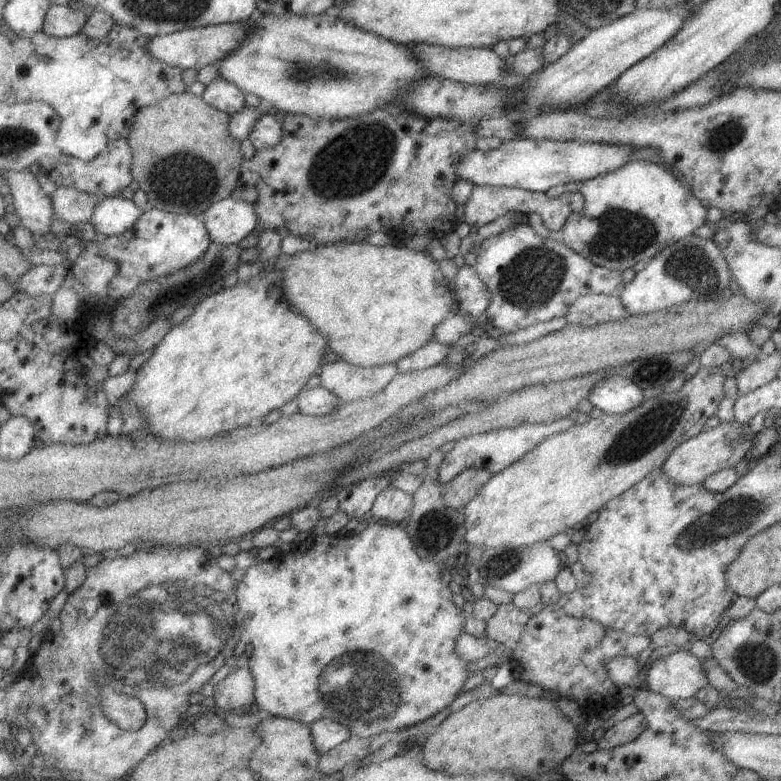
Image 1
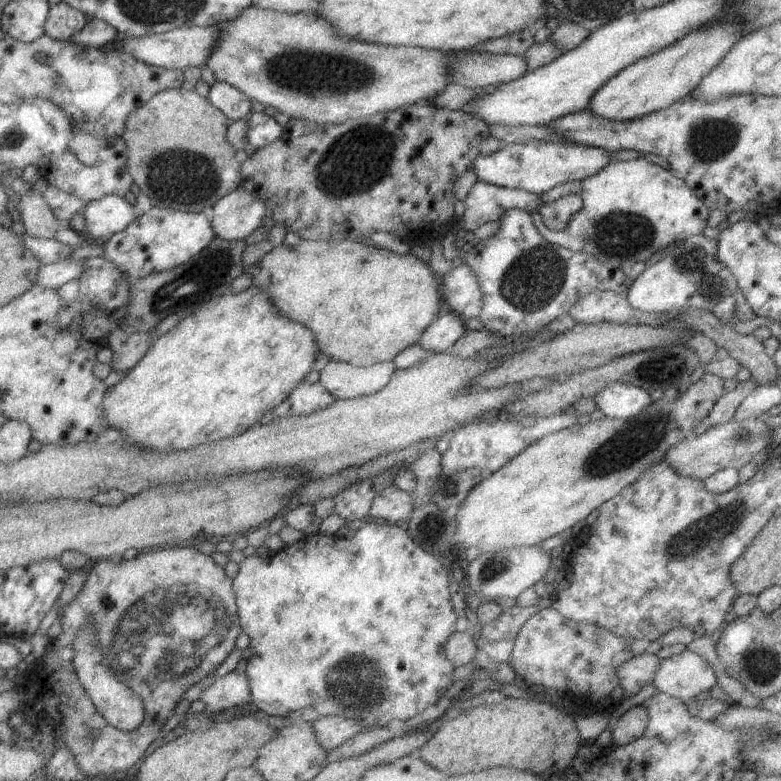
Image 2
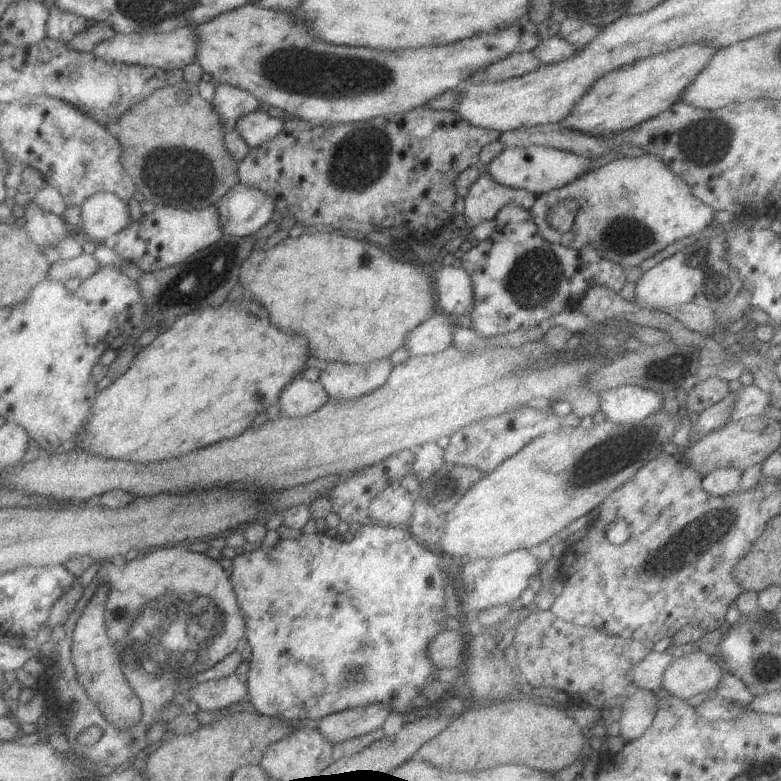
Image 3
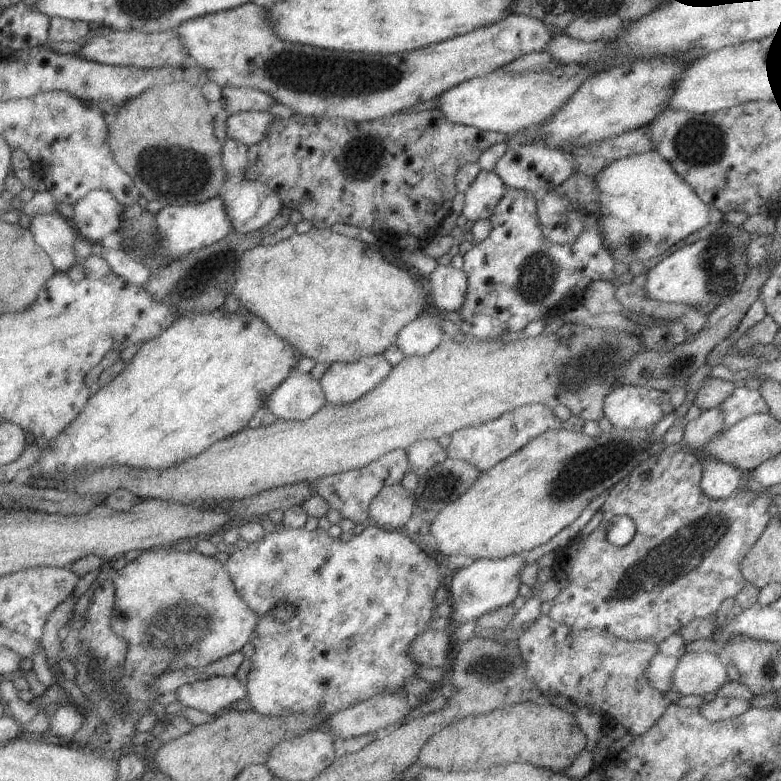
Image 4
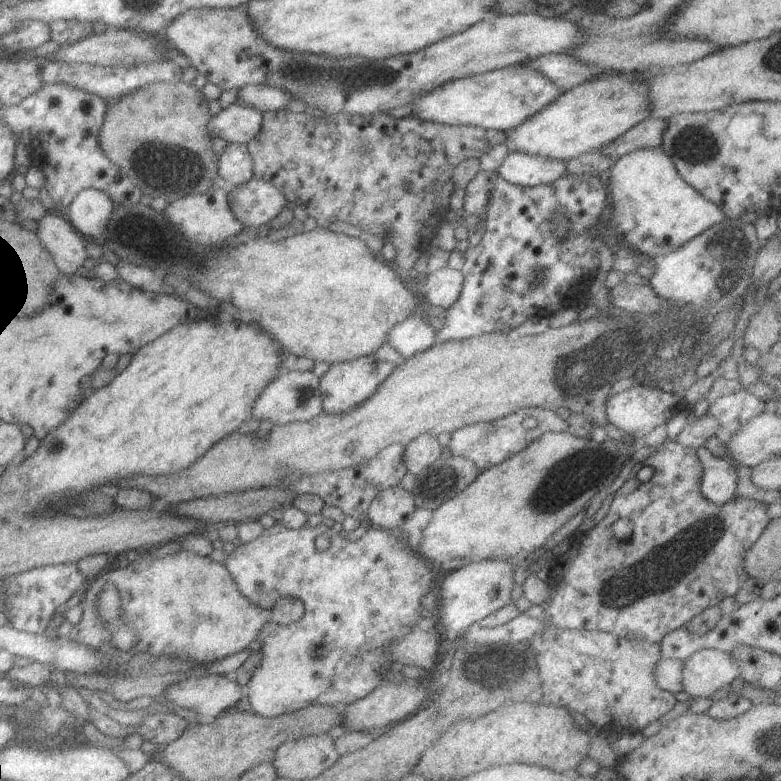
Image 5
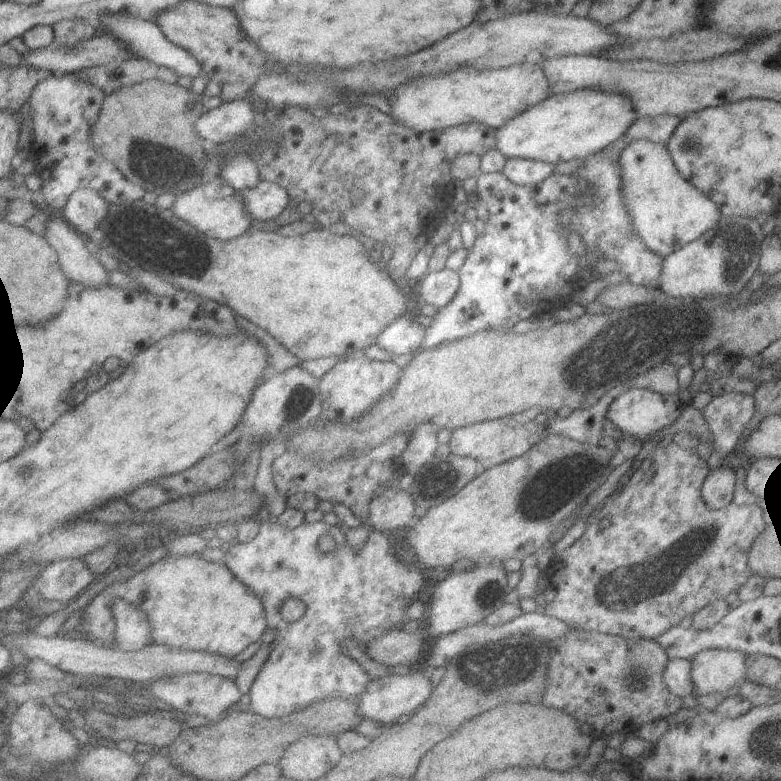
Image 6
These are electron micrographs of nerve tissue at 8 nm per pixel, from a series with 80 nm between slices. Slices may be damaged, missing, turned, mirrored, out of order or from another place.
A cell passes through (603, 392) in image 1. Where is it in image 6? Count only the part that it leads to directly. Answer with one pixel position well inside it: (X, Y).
(638, 412)

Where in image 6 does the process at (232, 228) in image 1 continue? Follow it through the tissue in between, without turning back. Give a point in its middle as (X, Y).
(264, 201)

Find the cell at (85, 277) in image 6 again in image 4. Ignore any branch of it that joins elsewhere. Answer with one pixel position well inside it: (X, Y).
(53, 233)

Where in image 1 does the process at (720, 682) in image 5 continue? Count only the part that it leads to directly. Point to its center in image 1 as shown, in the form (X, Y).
(678, 676)

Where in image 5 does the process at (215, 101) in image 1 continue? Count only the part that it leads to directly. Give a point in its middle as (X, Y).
(263, 98)

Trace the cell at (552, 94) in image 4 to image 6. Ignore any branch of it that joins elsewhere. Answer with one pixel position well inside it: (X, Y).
(489, 97)

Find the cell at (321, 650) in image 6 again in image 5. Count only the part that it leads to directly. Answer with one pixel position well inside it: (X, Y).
(359, 596)

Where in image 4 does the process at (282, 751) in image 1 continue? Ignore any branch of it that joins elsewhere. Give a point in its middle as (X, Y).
(300, 759)

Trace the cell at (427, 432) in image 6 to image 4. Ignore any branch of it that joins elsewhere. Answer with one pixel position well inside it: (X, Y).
(423, 456)

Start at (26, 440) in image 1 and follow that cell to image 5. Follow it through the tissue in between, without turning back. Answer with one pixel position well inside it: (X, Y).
(3, 444)

